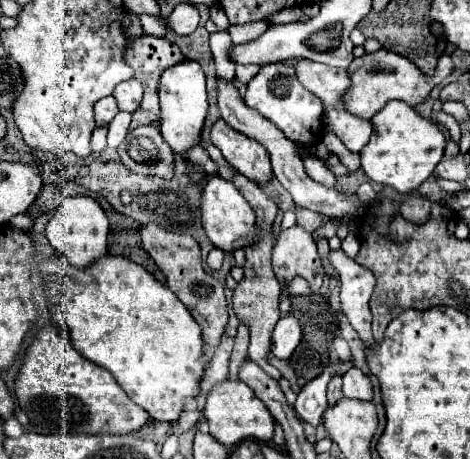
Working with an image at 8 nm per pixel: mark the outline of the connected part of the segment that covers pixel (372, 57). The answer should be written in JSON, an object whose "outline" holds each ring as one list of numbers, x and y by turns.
{"outline":[[379,49,375,53,365,53,363,57,353,59,347,69,349,79,351,79,351,87,341,97,341,109,349,111,351,115,357,115,361,119,371,119,391,99,399,99,399,101,405,101,407,105,415,107,429,95,429,91,437,83,441,83,445,79,445,75,451,73,451,69,453,69,453,65,451,65,449,57,441,55,437,69,435,69,435,77,431,81,427,81,419,73,419,67,415,67,411,61,407,61,405,57,399,57,393,51]]}

